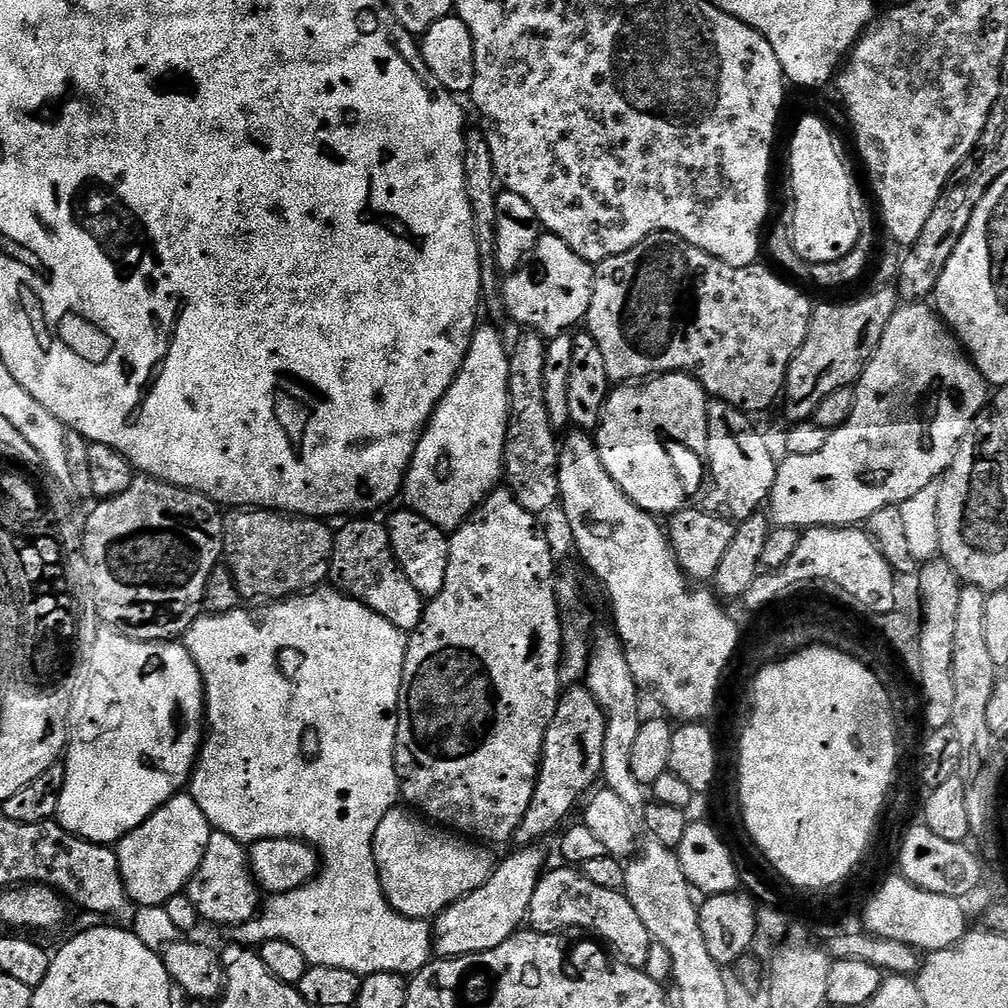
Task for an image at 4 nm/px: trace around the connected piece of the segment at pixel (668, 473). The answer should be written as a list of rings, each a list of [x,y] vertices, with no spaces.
[[[670,372],[643,382],[628,382],[609,391],[602,422],[594,433],[594,439],[602,458],[602,466],[606,466],[606,474],[614,478],[630,502],[653,514],[681,512],[693,503],[692,496],[684,489],[684,480],[672,461],[672,447],[677,444],[692,456],[703,457],[707,453],[709,403],[710,397],[704,387],[694,377],[683,372]]]

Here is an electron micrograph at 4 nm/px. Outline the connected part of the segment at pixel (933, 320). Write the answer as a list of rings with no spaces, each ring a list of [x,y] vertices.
[[[908,302],[903,306],[897,307],[896,312],[890,318],[890,322],[882,334],[882,342],[876,348],[876,355],[865,366],[860,379],[854,385],[856,404],[852,407],[852,416],[848,423],[840,428],[834,428],[829,431],[826,446],[822,446],[822,450],[818,450],[818,454],[810,454],[809,456],[785,455],[783,457],[784,460],[781,459],[777,463],[776,481],[772,487],[771,497],[766,505],[767,511],[770,513],[771,523],[775,527],[777,524],[780,528],[800,528],[799,530],[816,527],[842,528],[845,526],[860,526],[867,522],[874,514],[878,514],[878,510],[894,508],[902,502],[906,502],[906,498],[911,498],[912,495],[918,494],[918,490],[922,490],[922,486],[935,484],[943,477],[944,472],[950,466],[950,462],[958,450],[958,446],[964,440],[964,435],[968,433],[970,426],[976,421],[977,416],[985,411],[984,403],[987,400],[989,403],[990,400],[990,392],[988,396],[988,391],[990,391],[990,385],[985,380],[984,375],[972,363],[968,353],[964,351],[960,341],[956,339],[948,325],[940,319],[939,315],[927,303]]]

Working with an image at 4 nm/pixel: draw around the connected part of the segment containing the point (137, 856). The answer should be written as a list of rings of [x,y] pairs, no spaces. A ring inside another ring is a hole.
[[[186,792],[171,797],[154,815],[117,841],[119,869],[128,897],[141,909],[160,908],[173,896],[181,895],[205,857],[212,827],[202,808]]]

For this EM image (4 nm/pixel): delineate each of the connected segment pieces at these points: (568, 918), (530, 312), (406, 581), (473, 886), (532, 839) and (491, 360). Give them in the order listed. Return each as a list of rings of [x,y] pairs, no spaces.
[[[559,867],[553,872],[545,871],[536,884],[527,919],[531,931],[564,934],[569,930],[583,930],[603,941],[623,963],[644,970],[654,941],[625,893],[597,886],[579,867]]]
[[[551,234],[541,235],[536,243],[536,249],[532,251],[530,259],[519,272],[510,272],[502,280],[502,299],[505,313],[513,316],[518,323],[524,324],[525,329],[539,332],[545,338],[563,336],[569,330],[575,329],[576,323],[583,321],[590,310],[590,298],[592,297],[592,285],[594,283],[594,268],[587,260],[584,260],[562,238]]]
[[[352,518],[341,532],[335,533],[336,541],[332,551],[331,579],[335,587],[345,596],[362,602],[374,614],[390,621],[395,628],[405,634],[424,621],[425,597],[414,590],[410,578],[402,570],[390,542],[390,534],[383,523],[376,518]]]
[[[404,806],[390,809],[386,818],[378,822],[378,830],[374,834],[374,858],[382,890],[392,909],[411,920],[431,921],[454,902],[478,890],[496,870],[498,860],[497,857],[492,857],[492,852],[491,847],[468,838],[461,838]]]
[[[572,686],[563,693],[558,702],[558,710],[554,714],[554,722],[550,722],[550,730],[546,730],[544,739],[544,749],[540,755],[540,778],[536,781],[536,793],[530,802],[530,810],[520,823],[520,829],[516,831],[514,840],[520,846],[532,846],[543,836],[548,836],[551,832],[561,831],[564,819],[577,808],[578,805],[593,791],[592,783],[599,781],[603,770],[603,743],[606,739],[607,718],[602,710],[602,706],[584,686]]]
[[[487,322],[481,323],[477,327],[476,332],[472,335],[470,342],[470,350],[466,354],[466,358],[462,362],[462,366],[458,370],[458,374],[454,378],[454,382],[450,386],[450,390],[446,390],[446,394],[440,399],[440,405],[432,411],[432,418],[428,421],[428,427],[420,433],[420,441],[414,450],[414,458],[408,467],[408,475],[404,477],[404,487],[402,489],[403,499],[408,499],[407,507],[411,511],[416,512],[422,518],[426,518],[434,526],[443,528],[445,530],[455,530],[459,528],[460,523],[471,516],[474,509],[480,506],[480,503],[486,499],[493,490],[495,490],[501,483],[502,477],[505,475],[504,471],[504,443],[508,440],[508,421],[510,419],[508,414],[508,357],[510,355],[509,349],[504,348],[504,340],[500,337],[500,332],[495,323]]]

